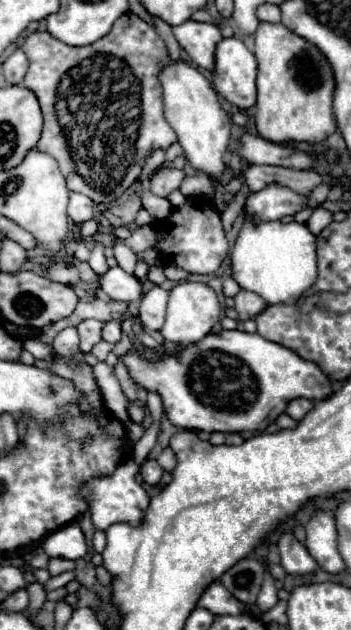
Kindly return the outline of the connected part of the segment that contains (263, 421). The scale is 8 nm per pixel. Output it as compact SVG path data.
M222 330L186 346L176 356L146 362L140 352L122 356L130 376L146 390L162 396L168 420L186 430L202 432L264 432L288 406L288 400L326 400L332 394L332 380L318 364L300 358L296 352L264 340L260 334Z

